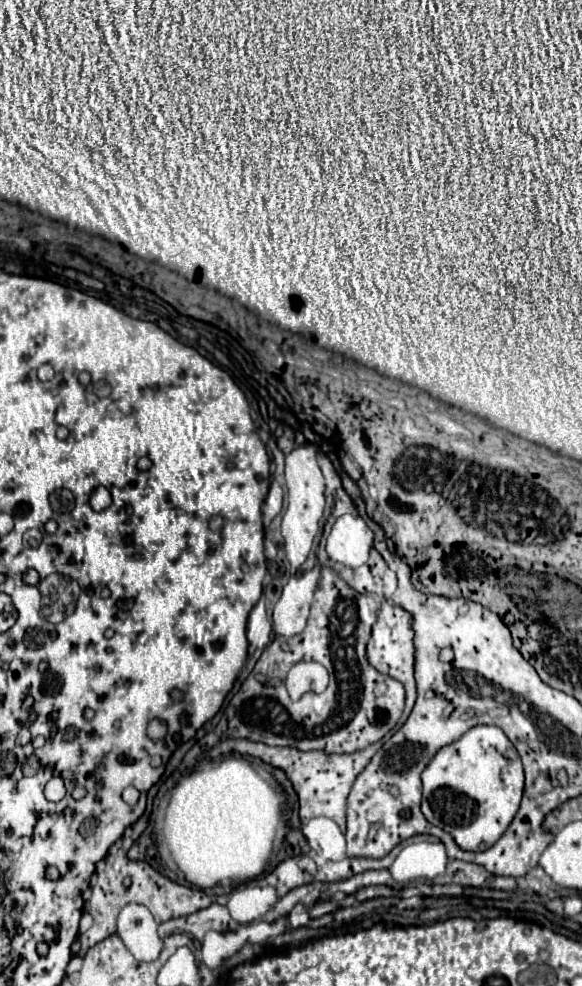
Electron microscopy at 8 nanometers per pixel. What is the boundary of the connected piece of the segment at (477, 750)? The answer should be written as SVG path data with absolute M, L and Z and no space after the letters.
M478 725L466 731L458 741L442 747L434 755L434 759L422 773L422 785L422 813L428 823L448 831L460 845L460 849L486 851L502 837L502 833L518 813L520 799L524 793L524 773L522 763L518 759L518 751L514 751L514 745L510 743L510 739L506 739L504 731L500 727Z

